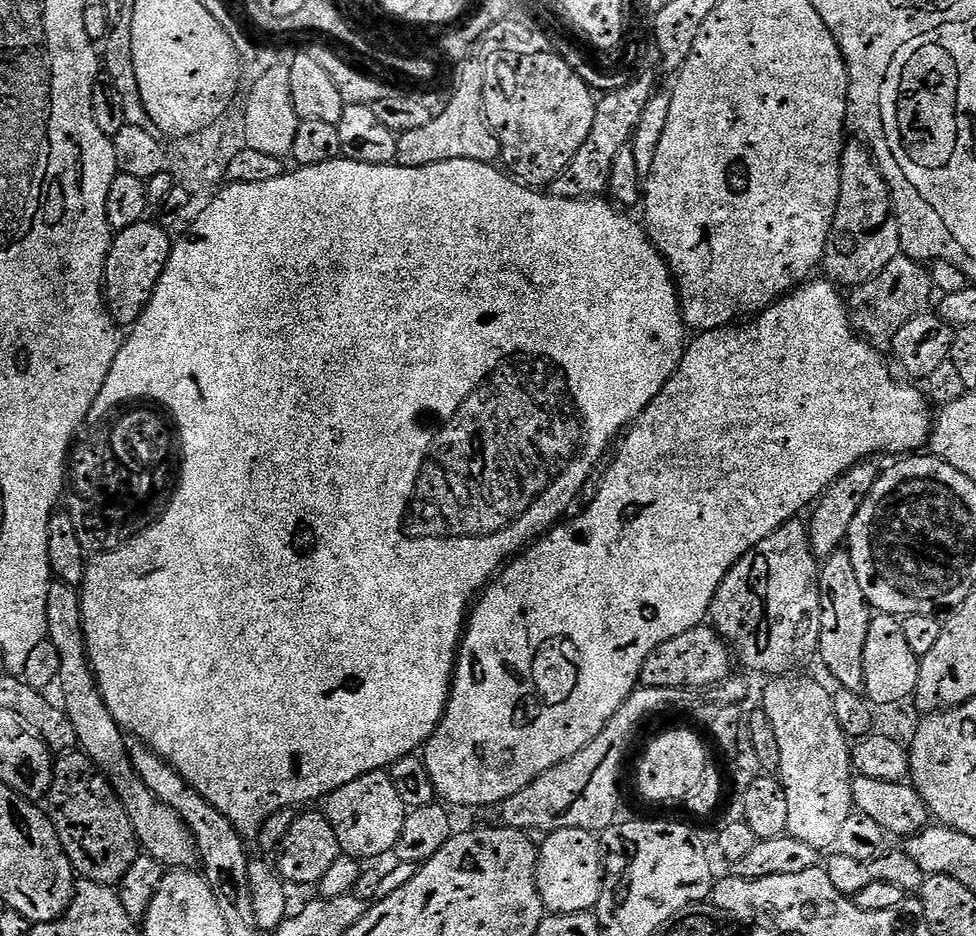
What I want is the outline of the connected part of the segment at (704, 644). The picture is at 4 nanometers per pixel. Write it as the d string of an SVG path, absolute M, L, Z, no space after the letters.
M701 626L662 642L646 658L640 671L640 684L645 688L705 688L711 690L733 675L734 656L724 639L711 626Z

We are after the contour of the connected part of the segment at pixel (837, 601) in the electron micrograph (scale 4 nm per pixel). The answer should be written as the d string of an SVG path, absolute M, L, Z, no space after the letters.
M846 552L827 557L820 568L820 634L818 658L846 691L864 692L864 644L872 609L855 577L853 560Z

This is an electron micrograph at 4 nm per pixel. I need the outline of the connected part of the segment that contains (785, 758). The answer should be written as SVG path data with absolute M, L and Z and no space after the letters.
M804 674L777 676L767 681L764 688L764 704L762 711L770 718L770 726L774 730L774 738L778 738L778 758L780 766L778 779L786 790L787 835L806 842L818 850L836 846L842 826L846 818L854 811L852 798L852 750L849 736L838 724L832 705L833 693L824 689L816 680L807 680Z

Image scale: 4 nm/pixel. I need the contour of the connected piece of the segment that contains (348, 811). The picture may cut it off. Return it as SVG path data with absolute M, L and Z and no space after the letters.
M387 771L362 774L362 778L346 782L346 786L334 790L332 795L327 797L327 804L326 815L330 826L334 826L341 853L359 862L391 853L402 834L404 819L409 814L398 790L394 790L394 782Z

